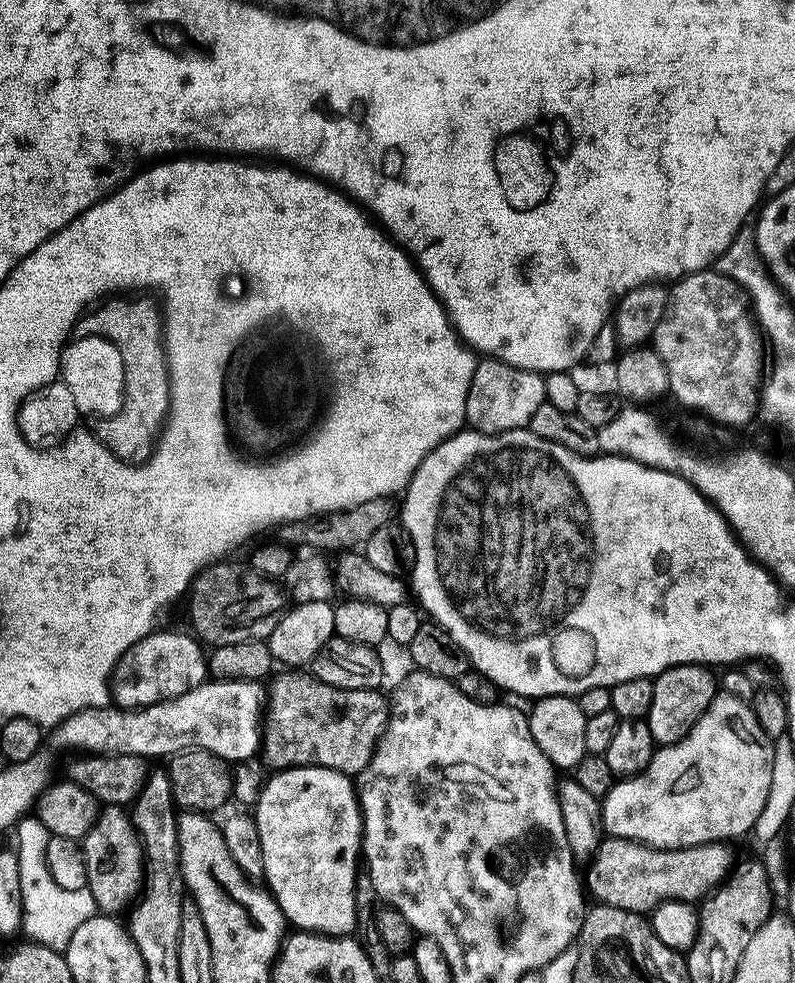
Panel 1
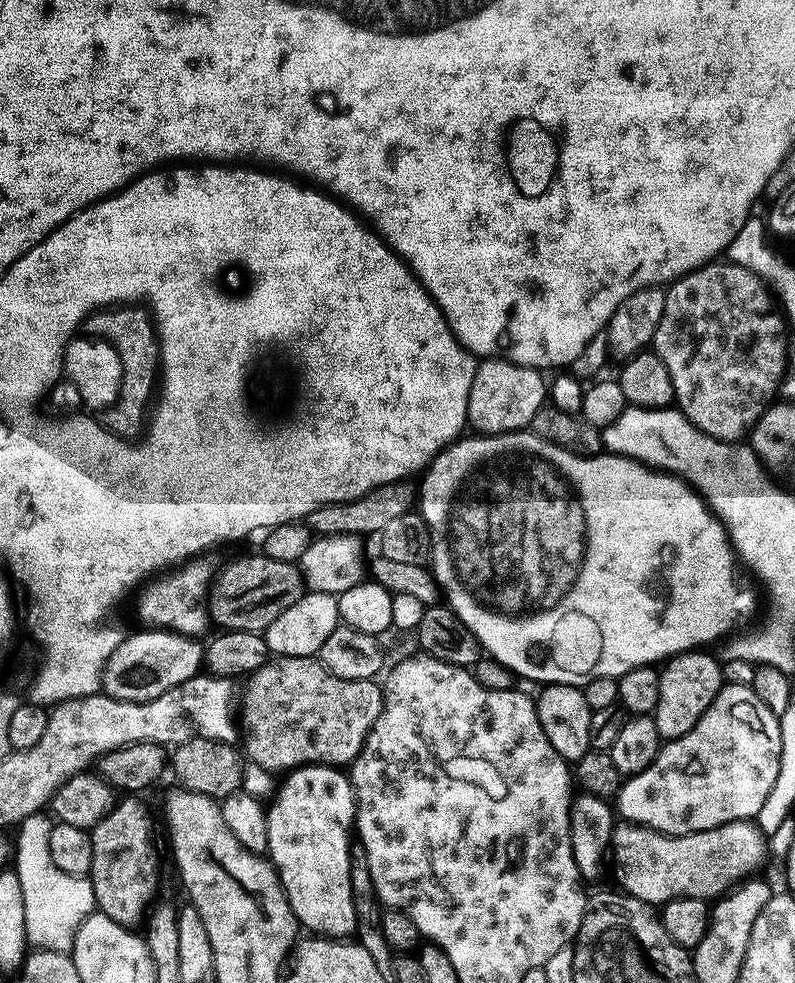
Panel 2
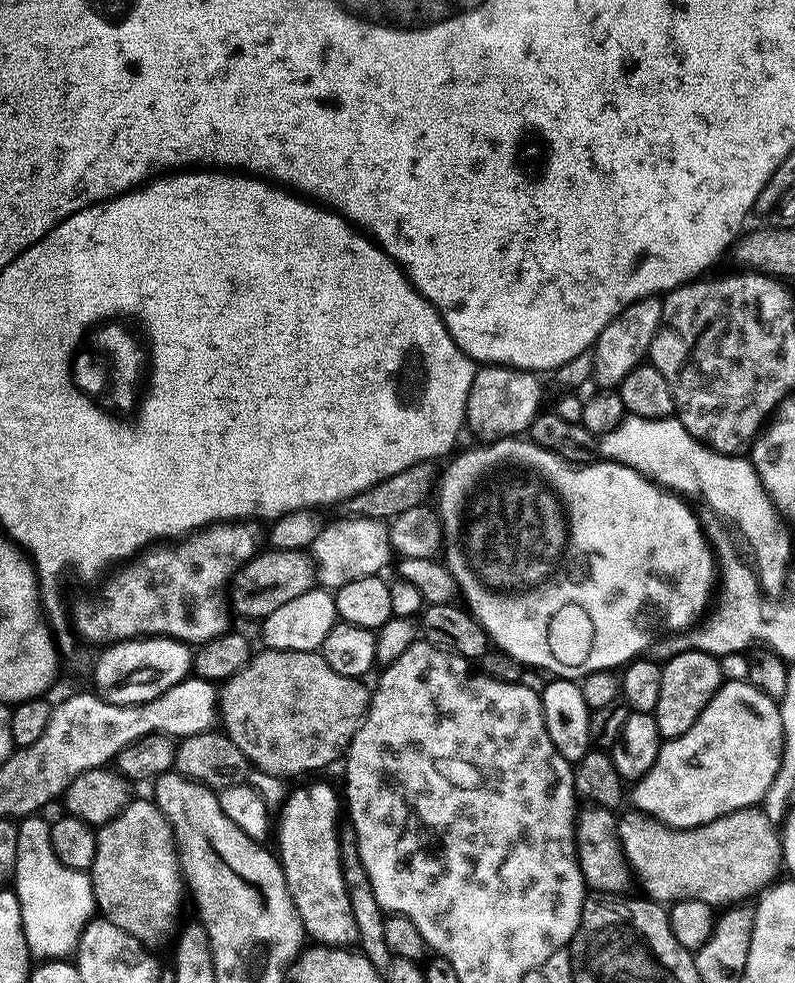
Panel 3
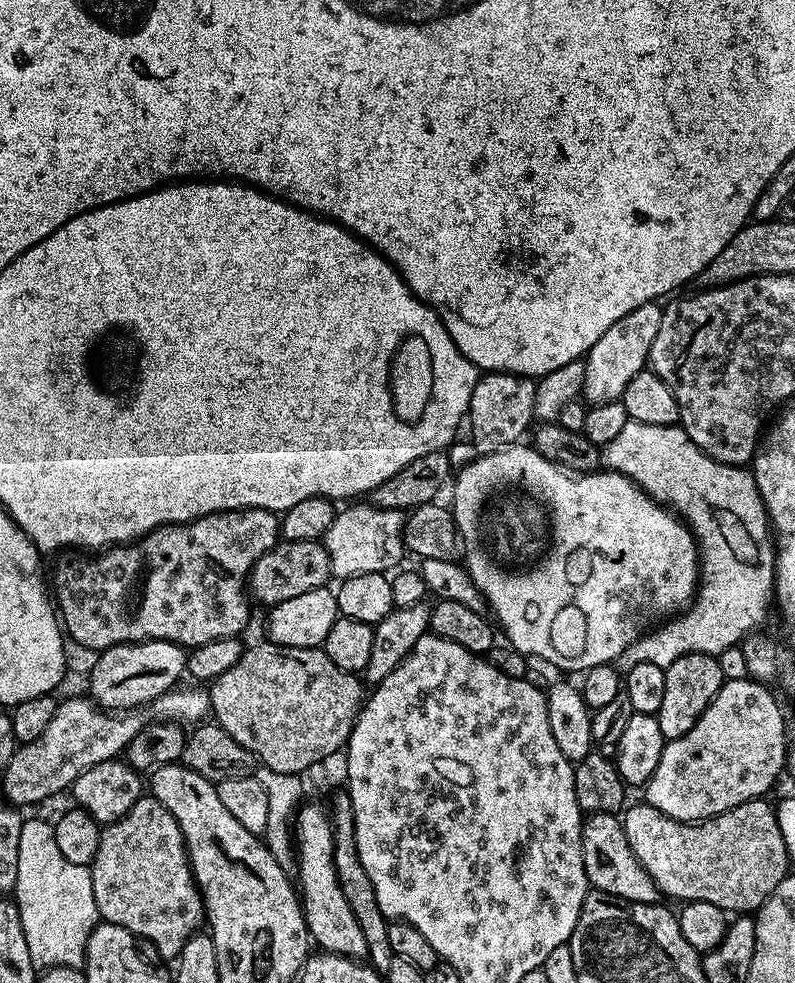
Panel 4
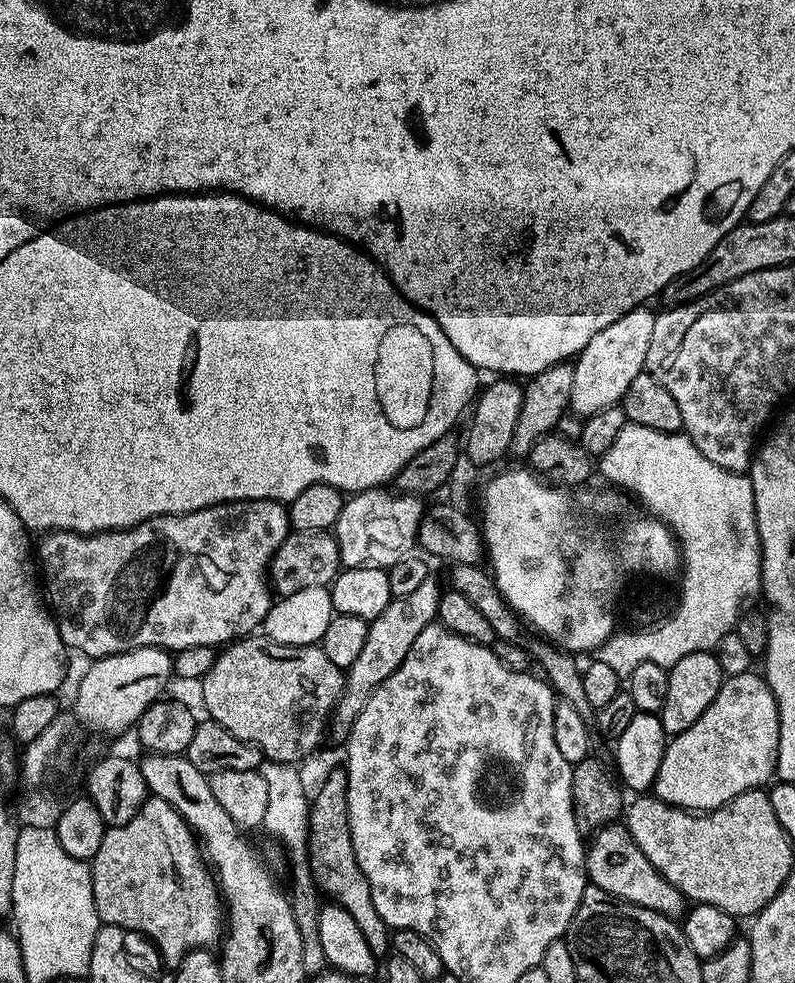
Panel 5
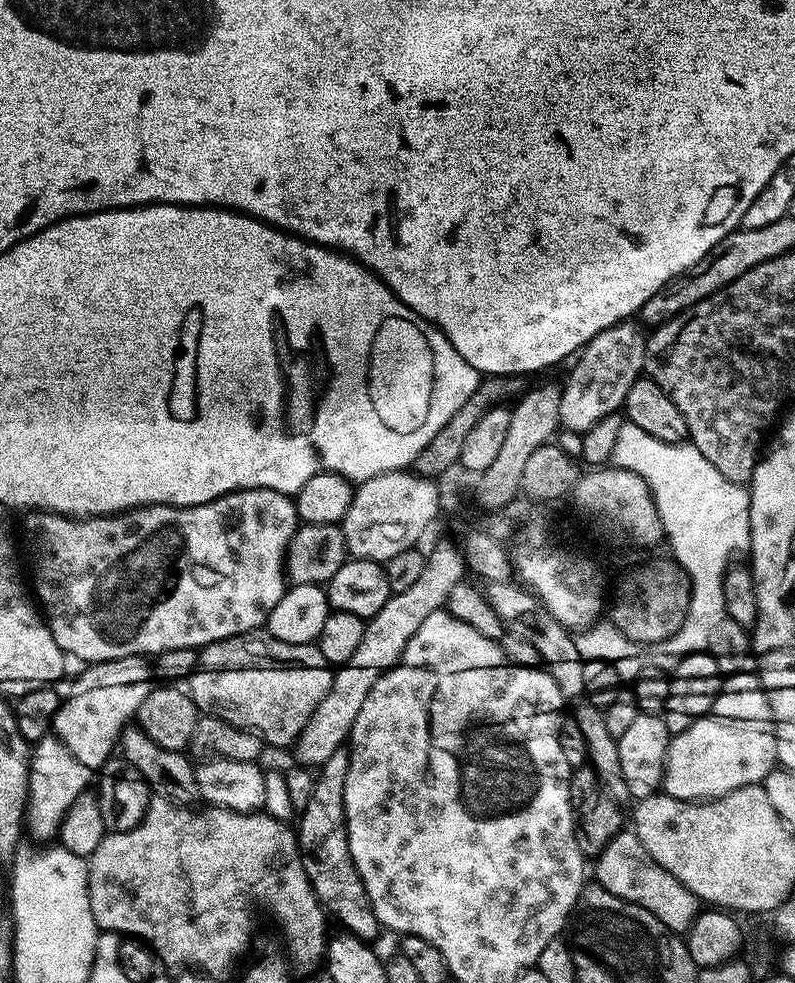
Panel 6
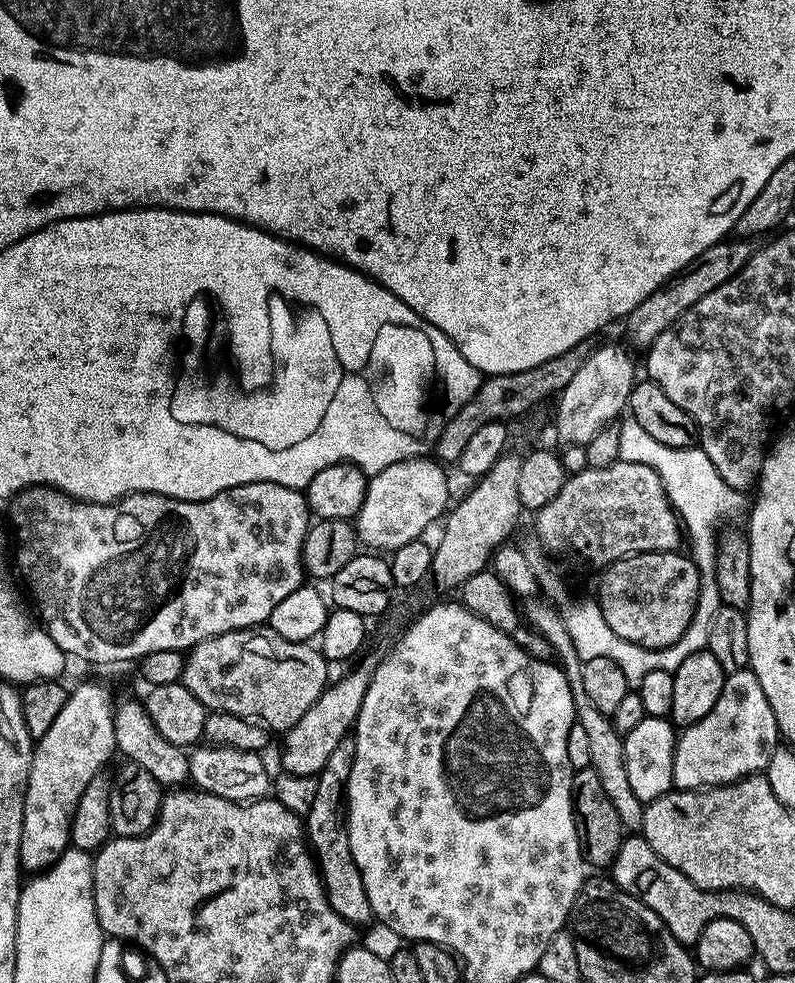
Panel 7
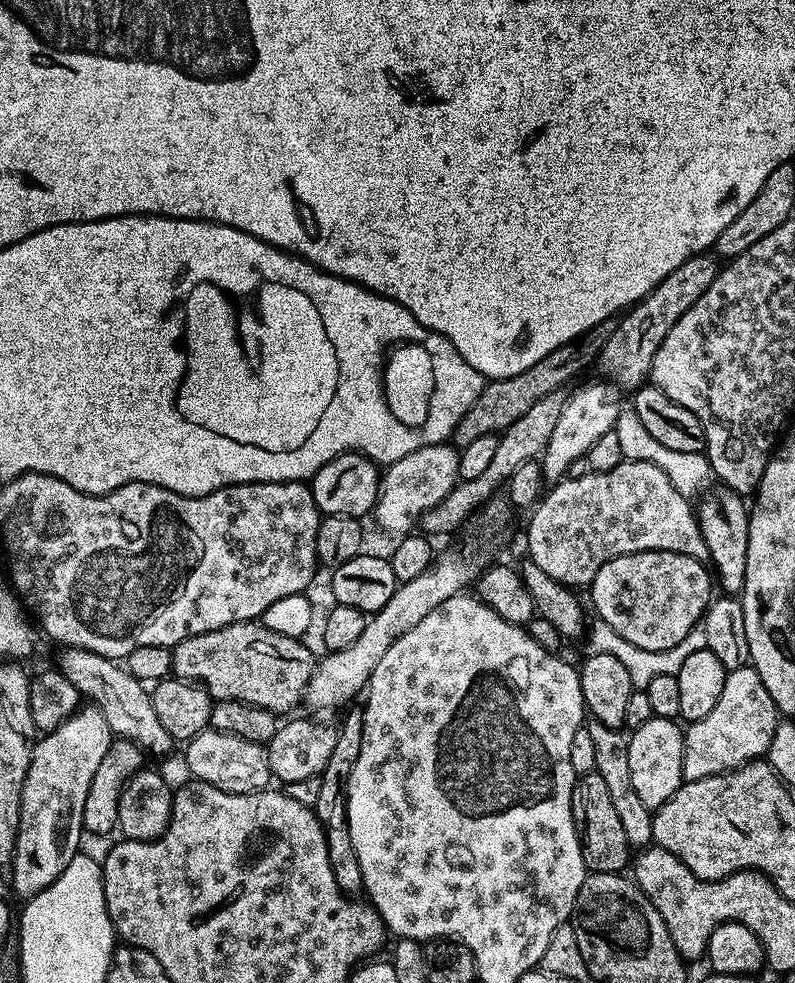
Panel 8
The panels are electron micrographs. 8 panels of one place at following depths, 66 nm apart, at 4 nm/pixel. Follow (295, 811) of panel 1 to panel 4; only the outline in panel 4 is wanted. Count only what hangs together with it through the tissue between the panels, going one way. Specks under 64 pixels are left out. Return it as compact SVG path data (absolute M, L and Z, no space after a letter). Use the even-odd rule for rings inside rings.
M308 802L299 809L294 819L294 845L298 870L298 895L304 905L304 921L309 937L317 949L333 952L336 956L367 957L367 944L362 927L346 902L342 886L335 872L335 842L332 821L327 807L320 802Z

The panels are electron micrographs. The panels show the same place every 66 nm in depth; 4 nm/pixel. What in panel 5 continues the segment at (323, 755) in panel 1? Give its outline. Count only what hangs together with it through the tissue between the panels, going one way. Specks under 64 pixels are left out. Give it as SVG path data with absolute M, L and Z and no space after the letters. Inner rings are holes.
M252 634L227 645L198 688L204 695L204 708L208 711L205 713L226 726L234 738L242 738L260 749L269 761L296 766L325 743L326 725L344 694L345 679L345 673L317 645L290 646Z

